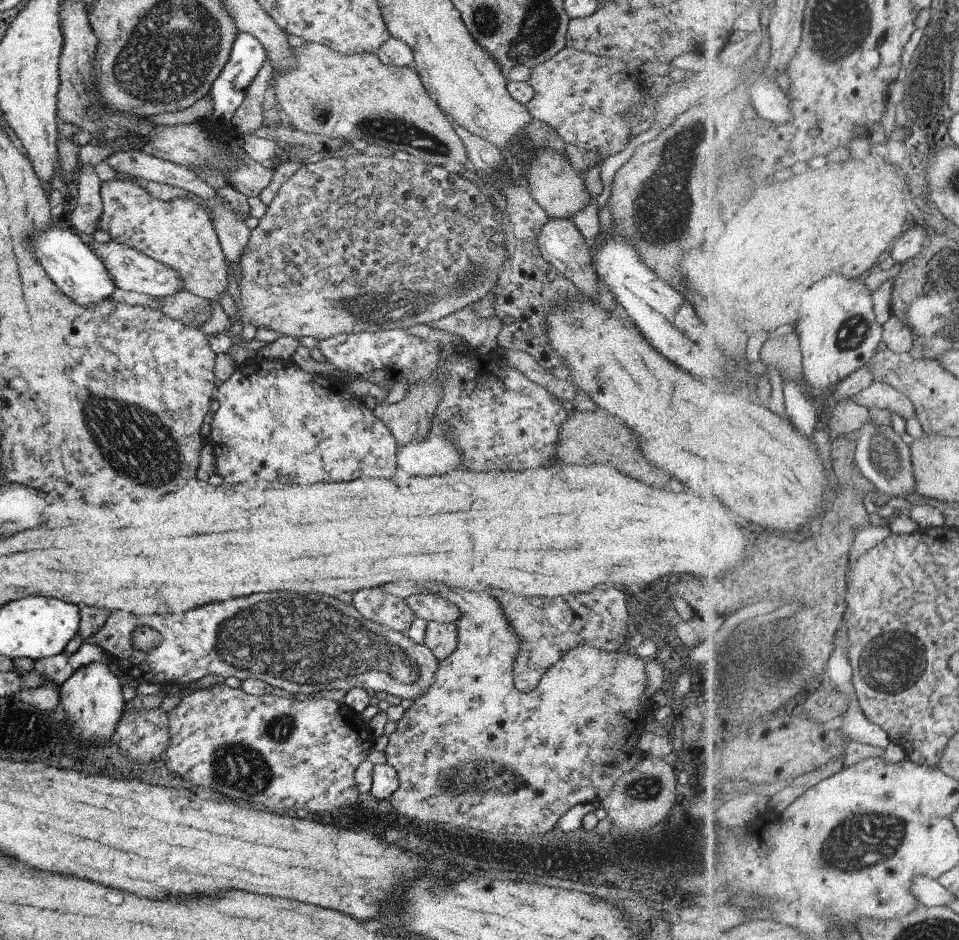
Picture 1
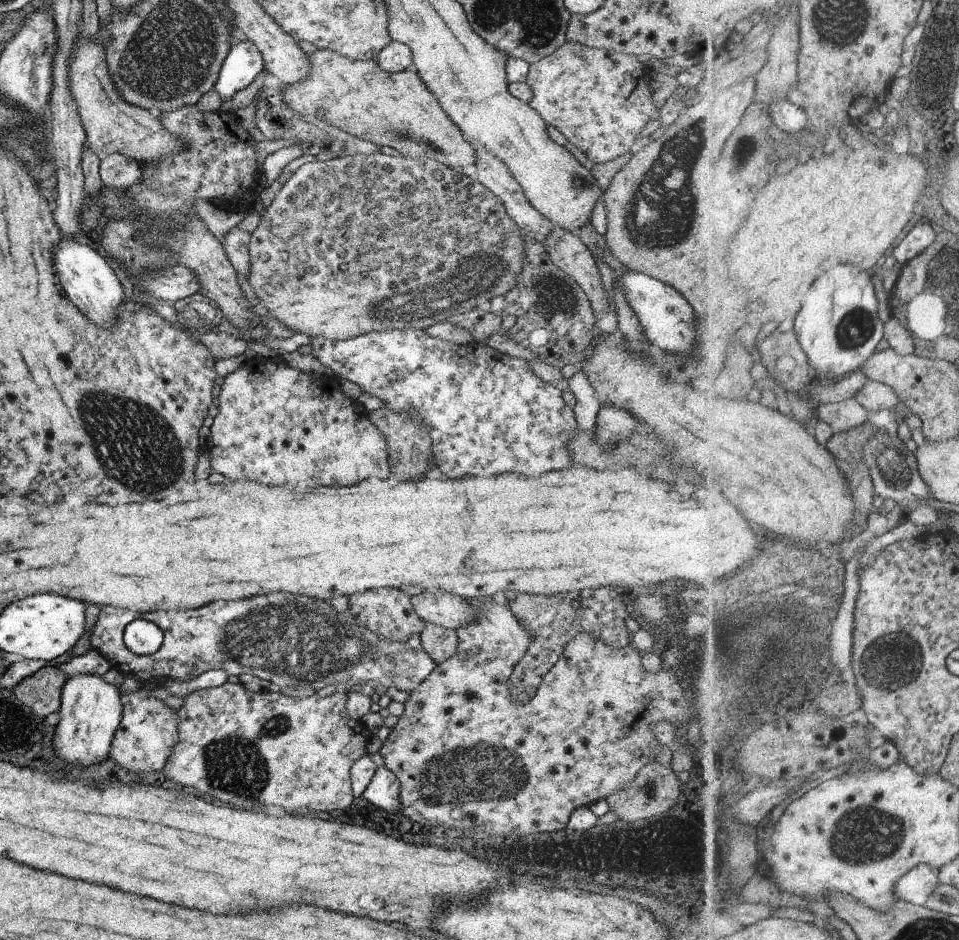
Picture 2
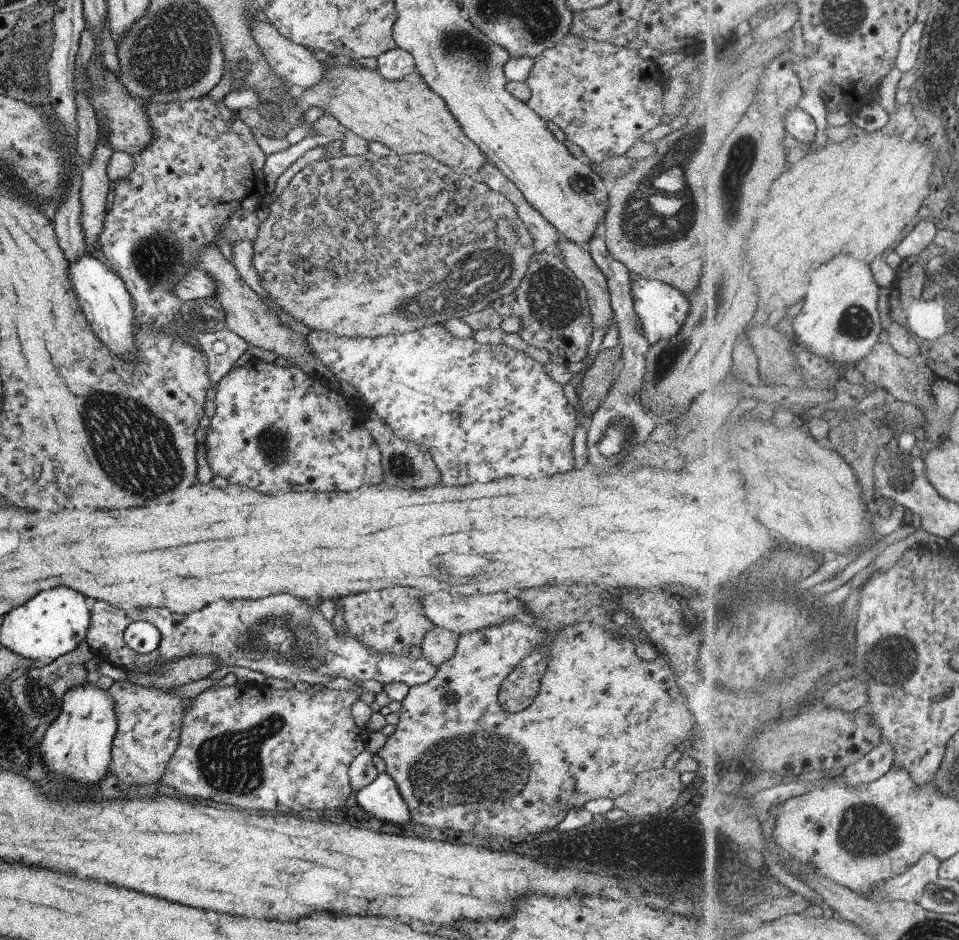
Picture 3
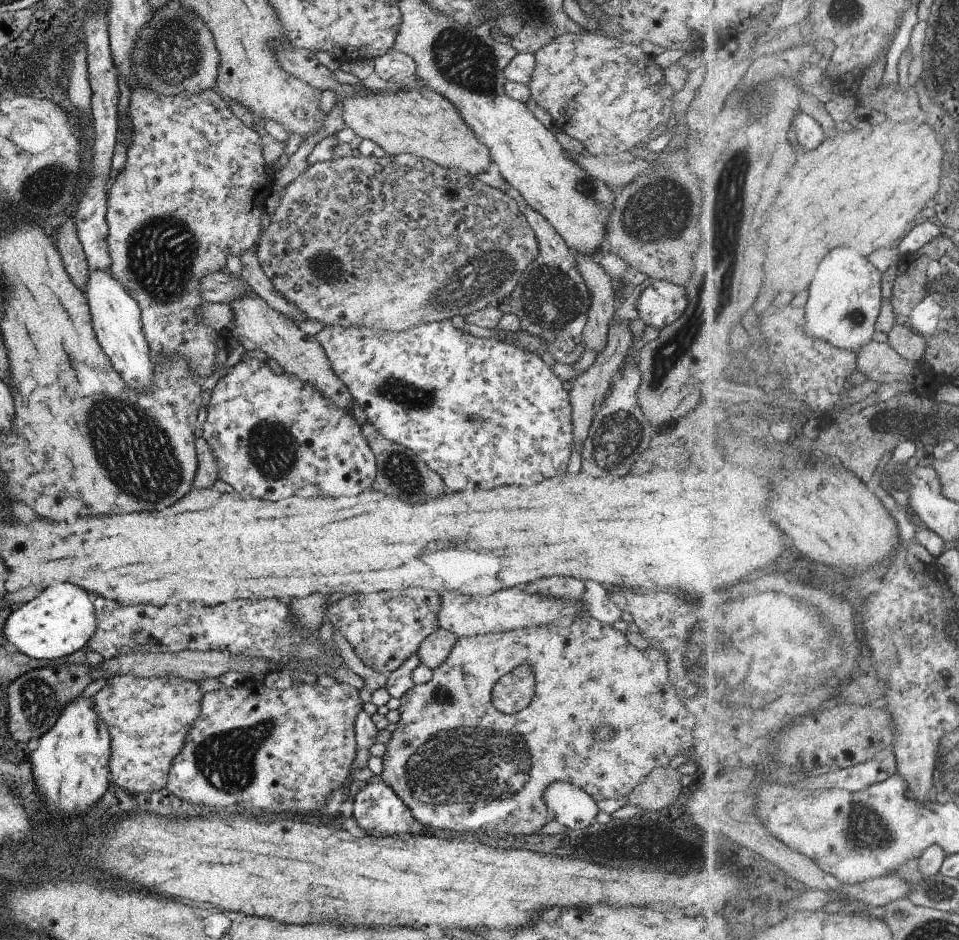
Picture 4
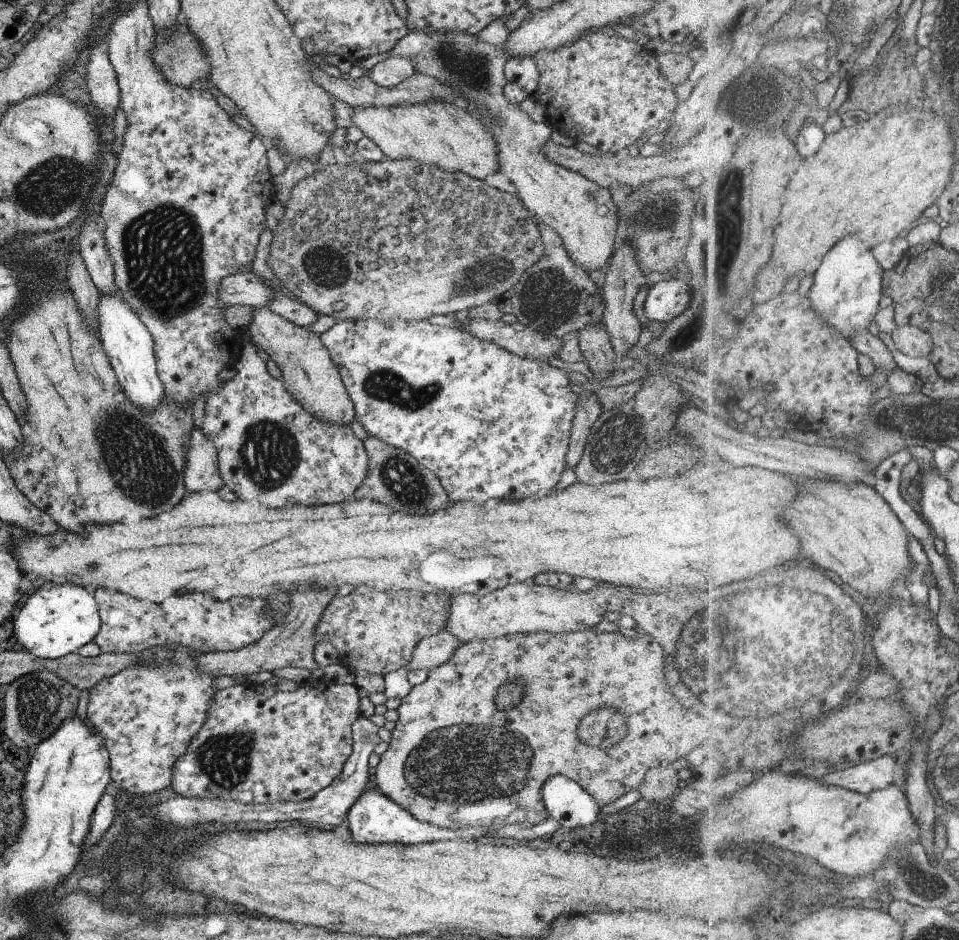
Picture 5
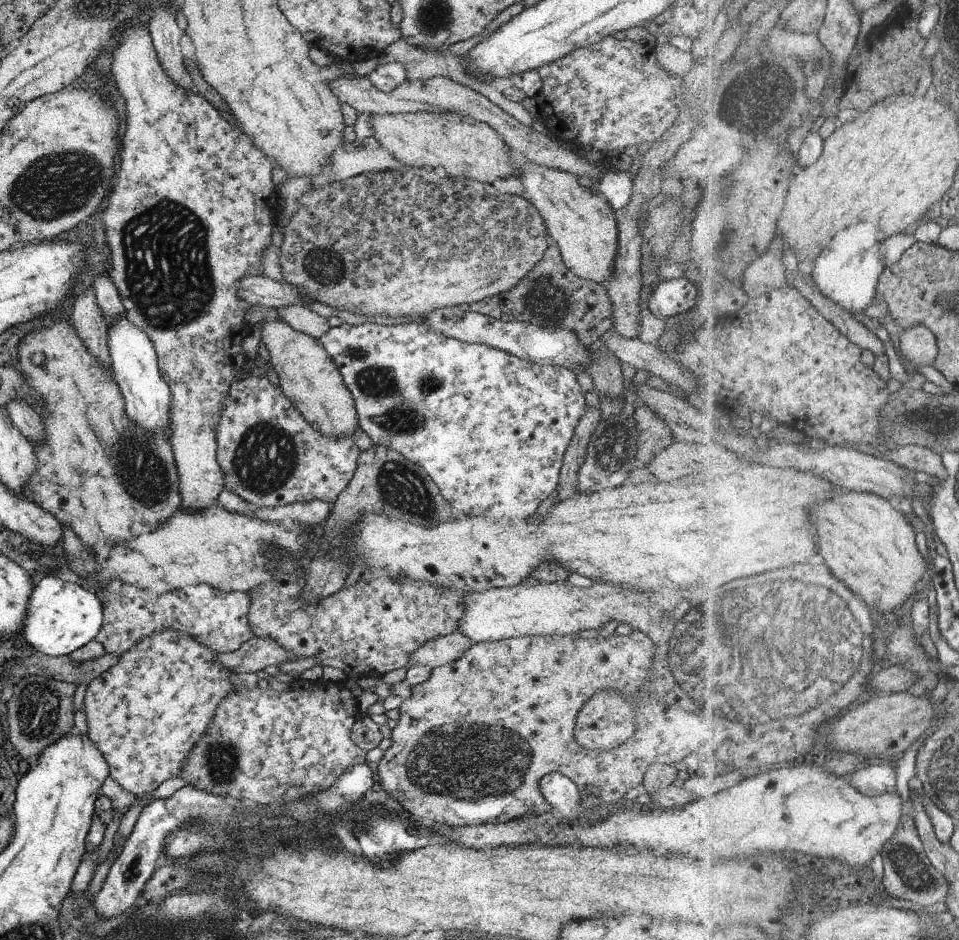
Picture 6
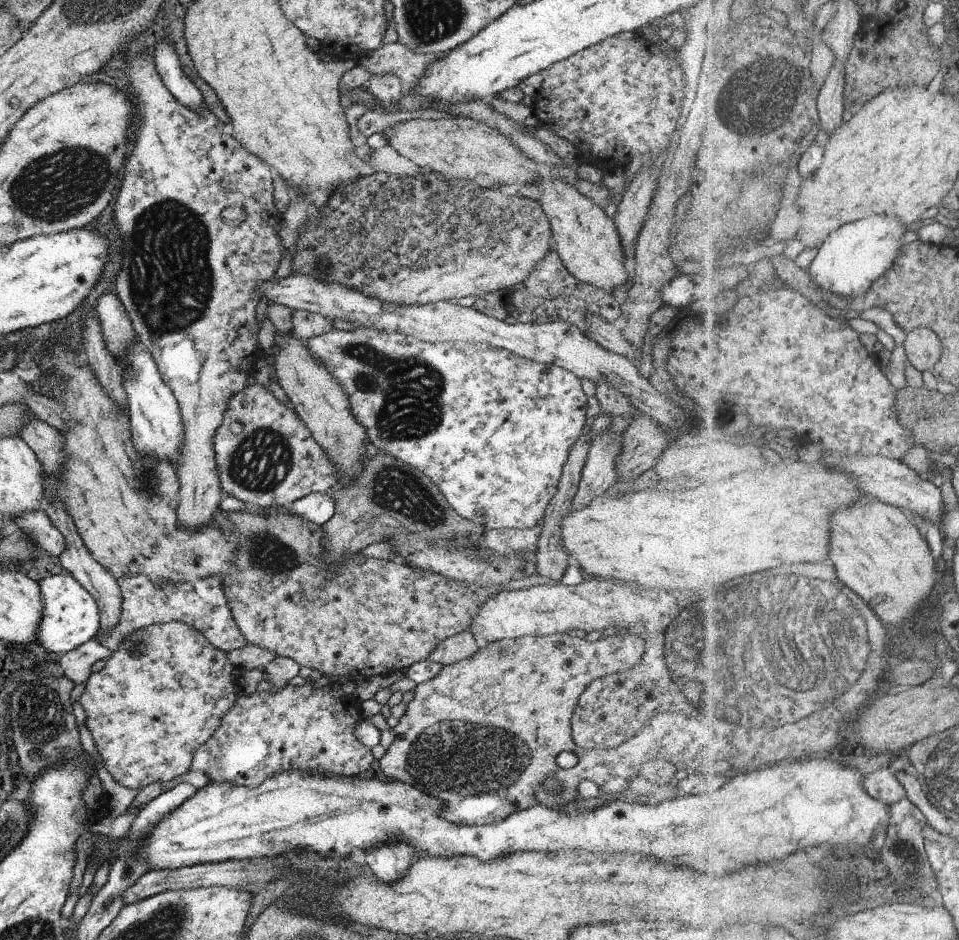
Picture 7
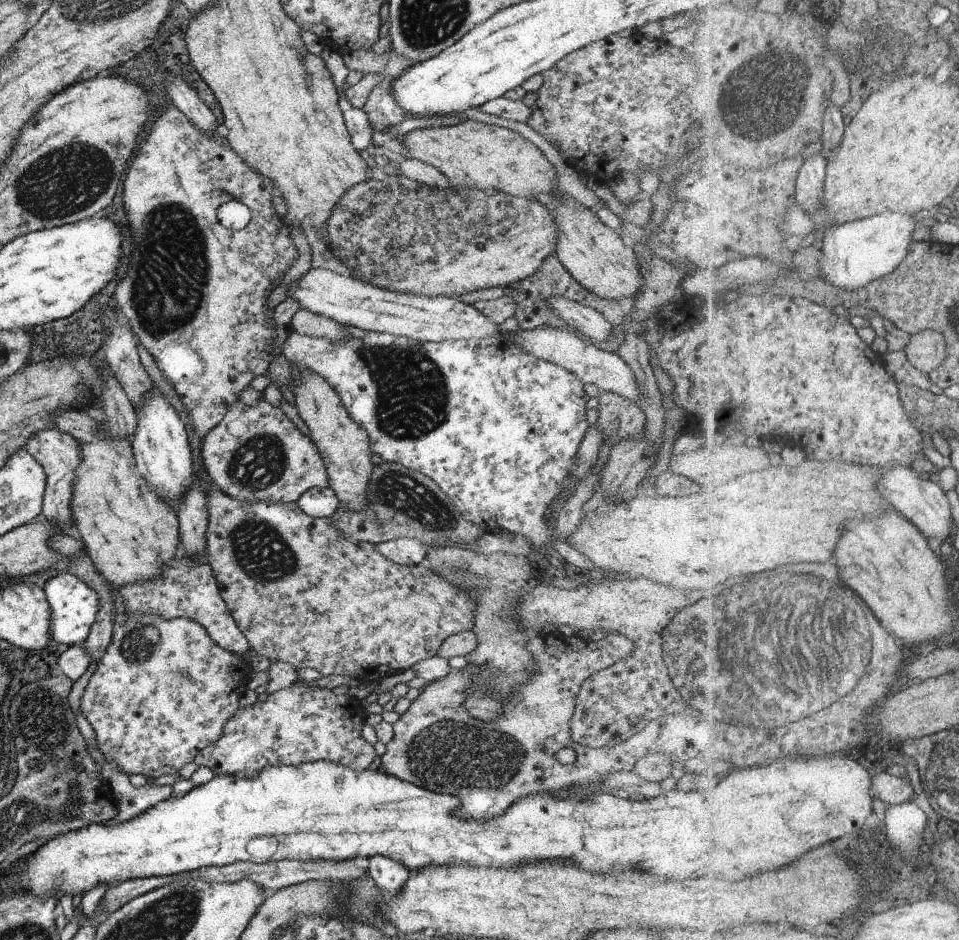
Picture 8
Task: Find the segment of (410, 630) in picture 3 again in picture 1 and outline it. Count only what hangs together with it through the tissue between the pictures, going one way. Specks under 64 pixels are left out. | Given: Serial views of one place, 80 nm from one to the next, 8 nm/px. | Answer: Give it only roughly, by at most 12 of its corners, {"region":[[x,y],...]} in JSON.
{"region":[[381,587],[354,592],[363,618],[398,633],[416,618]]}

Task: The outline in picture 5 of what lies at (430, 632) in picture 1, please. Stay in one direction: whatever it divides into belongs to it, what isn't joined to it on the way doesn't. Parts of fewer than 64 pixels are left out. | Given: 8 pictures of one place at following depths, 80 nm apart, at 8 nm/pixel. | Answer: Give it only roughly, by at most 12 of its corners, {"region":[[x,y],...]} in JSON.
{"region":[[449,631],[421,639],[405,670],[428,672],[461,644]]}

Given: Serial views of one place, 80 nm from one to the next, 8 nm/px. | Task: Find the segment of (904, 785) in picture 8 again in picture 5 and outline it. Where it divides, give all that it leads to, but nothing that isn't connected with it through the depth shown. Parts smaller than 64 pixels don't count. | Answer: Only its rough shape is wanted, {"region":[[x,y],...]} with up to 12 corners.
{"region":[[884,756],[821,781],[869,794],[893,785],[896,756]]}

